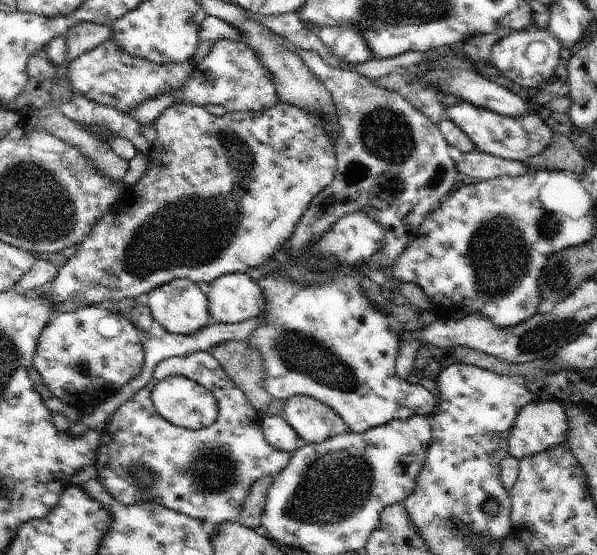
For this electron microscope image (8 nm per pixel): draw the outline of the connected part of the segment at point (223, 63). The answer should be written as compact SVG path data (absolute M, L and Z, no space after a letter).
M231 39L218 40L209 49L201 64L196 65L190 82L178 91L169 91L159 98L148 99L130 112L142 125L152 122L168 107L177 101L187 101L190 105L219 104L225 106L227 112L255 111L261 113L280 102L273 75L261 62L257 51L243 41Z

